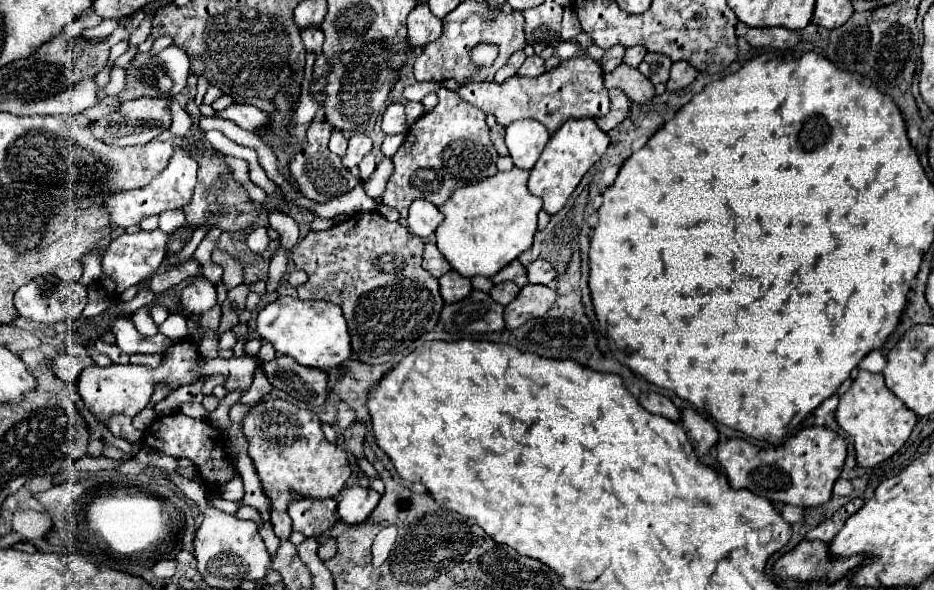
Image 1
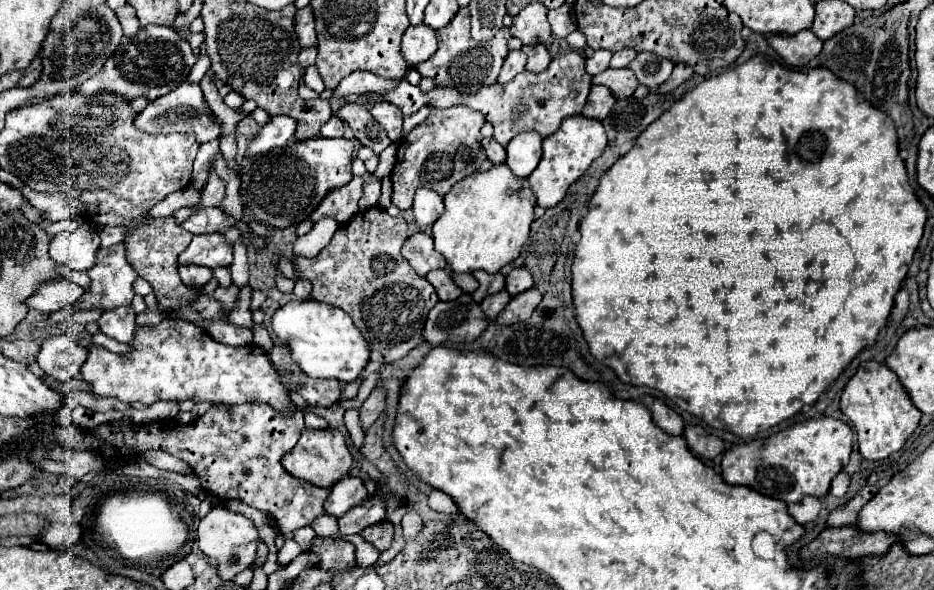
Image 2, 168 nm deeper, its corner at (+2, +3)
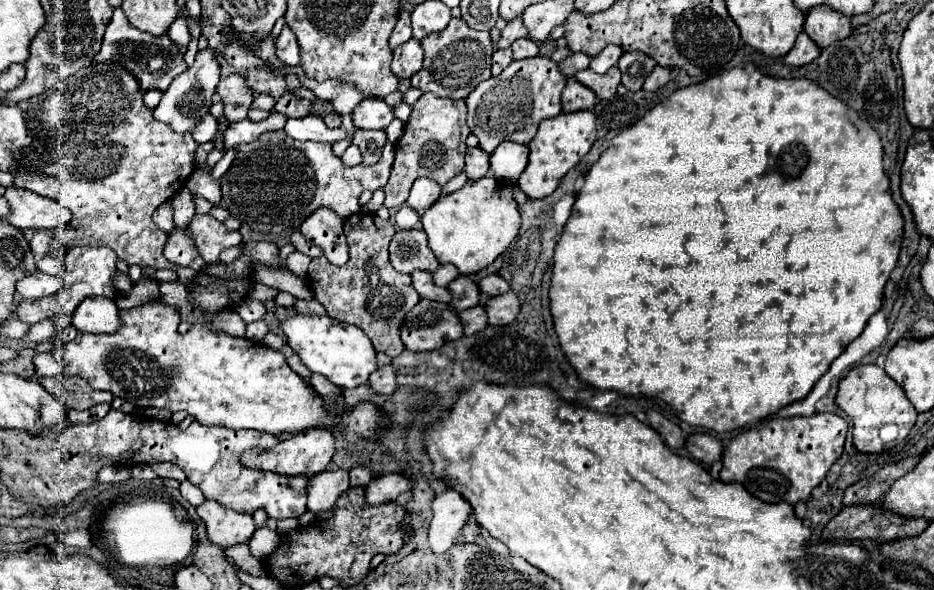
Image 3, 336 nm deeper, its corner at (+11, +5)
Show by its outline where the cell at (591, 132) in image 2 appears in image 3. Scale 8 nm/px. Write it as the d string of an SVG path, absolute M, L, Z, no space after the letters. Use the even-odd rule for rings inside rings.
M589 110L571 112L571 114L561 112L555 118L543 120L539 124L539 132L529 142L529 150L531 150L529 164L523 170L523 176L517 180L519 188L533 200L553 194L555 188L559 186L561 178L591 150L591 146L595 142L595 136L597 136L595 114L589 112Z

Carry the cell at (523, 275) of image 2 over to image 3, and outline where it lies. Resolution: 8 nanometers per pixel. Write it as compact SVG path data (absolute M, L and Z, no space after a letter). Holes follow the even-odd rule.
M489 274L479 282L479 288L487 296L497 296L497 294L505 294L509 290L509 284L499 274Z

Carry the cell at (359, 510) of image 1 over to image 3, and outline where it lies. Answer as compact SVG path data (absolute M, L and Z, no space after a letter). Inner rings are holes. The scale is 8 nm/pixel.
M327 470L309 478L307 508L313 514L321 514L333 508L333 504L349 490L347 470Z

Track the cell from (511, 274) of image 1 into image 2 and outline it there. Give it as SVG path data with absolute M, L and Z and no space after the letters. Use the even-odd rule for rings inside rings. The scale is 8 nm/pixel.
M474 270L472 276L478 280L478 288L470 294L476 302L482 302L486 296L496 294L504 288L504 276L502 274L488 274L484 270Z

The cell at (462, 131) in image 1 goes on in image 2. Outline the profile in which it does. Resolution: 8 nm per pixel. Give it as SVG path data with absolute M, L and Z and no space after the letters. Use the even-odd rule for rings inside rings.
M430 106L428 118L416 128L412 128L398 144L398 160L390 174L394 188L392 204L400 210L408 210L412 208L416 188L432 188L444 196L456 182L474 174L476 168L486 160L486 154L480 144L480 128L484 122L484 116L468 106Z

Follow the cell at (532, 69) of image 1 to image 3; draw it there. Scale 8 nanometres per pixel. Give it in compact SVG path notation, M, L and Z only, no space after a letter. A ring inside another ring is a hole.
M531 38L515 40L515 44L511 48L513 48L515 60L523 60L523 58L531 58L531 56L537 56L539 54L539 46Z

